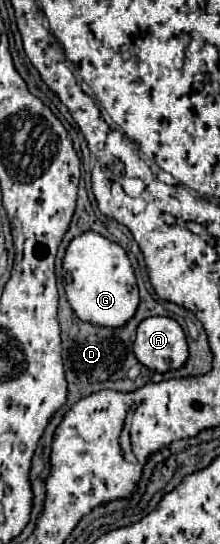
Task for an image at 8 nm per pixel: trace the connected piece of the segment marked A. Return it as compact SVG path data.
M148 317L136 329L134 355L152 371L176 371L188 359L186 335L170 317Z

